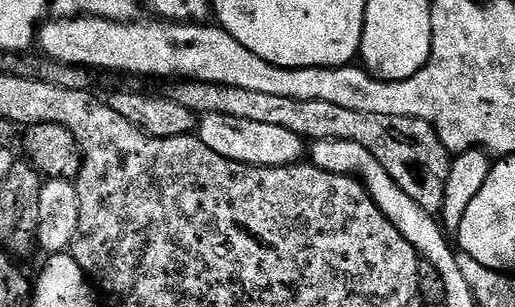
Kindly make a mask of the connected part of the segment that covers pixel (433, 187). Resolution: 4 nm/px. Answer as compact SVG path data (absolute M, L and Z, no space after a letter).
M178 80L171 86L174 86L168 91L171 101L180 104L180 108L188 108L194 116L233 116L236 120L252 120L252 124L272 124L276 128L288 128L288 132L311 143L342 139L361 144L380 161L397 187L403 189L420 208L435 216L442 211L452 156L435 129L425 121L414 117L356 112L321 100L292 100L288 96L271 96L264 92L251 92L248 88L207 82Z

